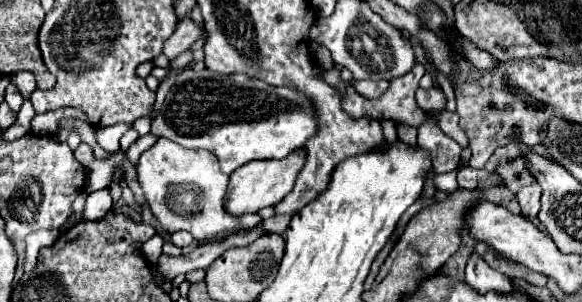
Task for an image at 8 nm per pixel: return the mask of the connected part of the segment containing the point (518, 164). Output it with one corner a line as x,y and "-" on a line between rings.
515,157
515,159
503,159
497,167
497,175
505,181
505,185
517,193
521,187
529,185
533,181
533,175
527,171
525,159

